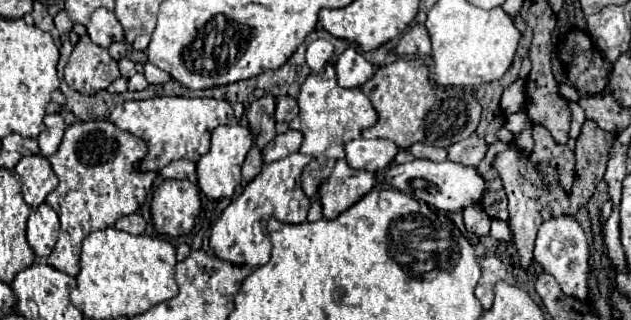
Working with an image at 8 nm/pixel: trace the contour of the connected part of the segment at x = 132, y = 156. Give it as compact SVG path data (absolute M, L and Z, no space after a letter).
M108 120L77 121L67 127L59 151L49 157L59 185L49 193L45 203L51 205L61 219L59 241L47 257L51 267L67 275L77 275L83 239L93 231L113 227L117 219L139 209L157 177L153 171L139 171L141 153L147 153L147 143Z

